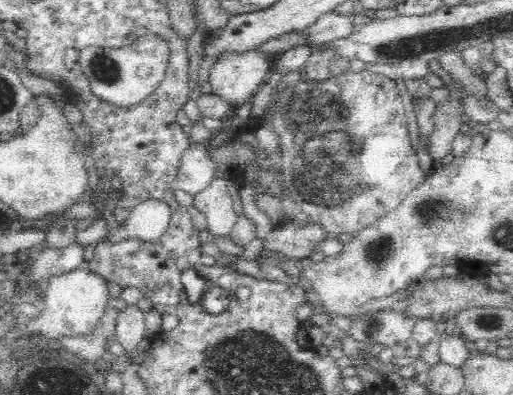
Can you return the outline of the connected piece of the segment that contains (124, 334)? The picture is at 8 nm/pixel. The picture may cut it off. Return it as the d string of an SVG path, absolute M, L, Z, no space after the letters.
M128 305L118 311L115 321L114 337L125 349L129 360L134 359L135 345L145 336L143 312L136 305Z

